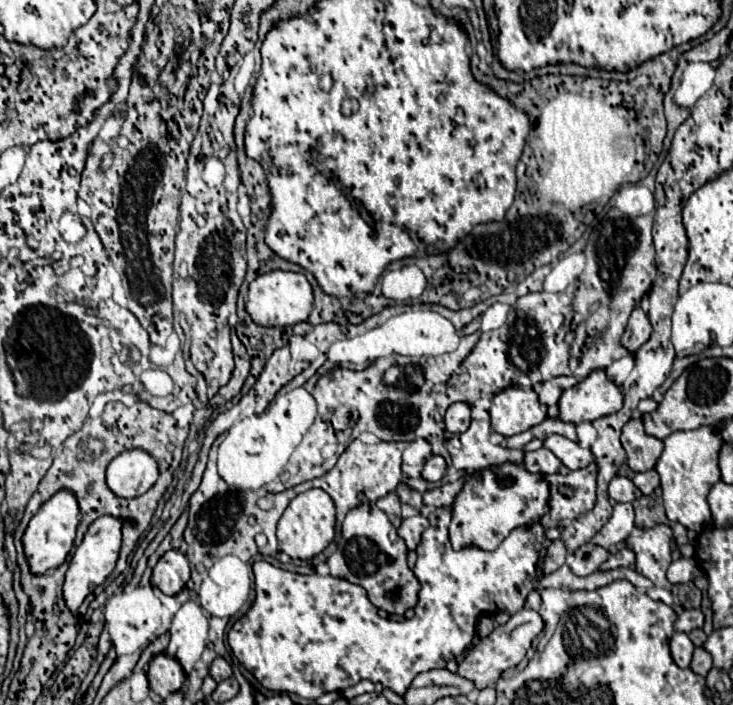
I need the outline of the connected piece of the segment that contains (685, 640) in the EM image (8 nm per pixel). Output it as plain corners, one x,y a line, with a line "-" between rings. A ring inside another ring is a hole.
675,632
671,636
669,644
671,644
671,656
673,656
675,664
679,668
689,668
691,656
693,656
693,650
695,650
693,642
689,640
689,636
687,634
681,634
681,632

